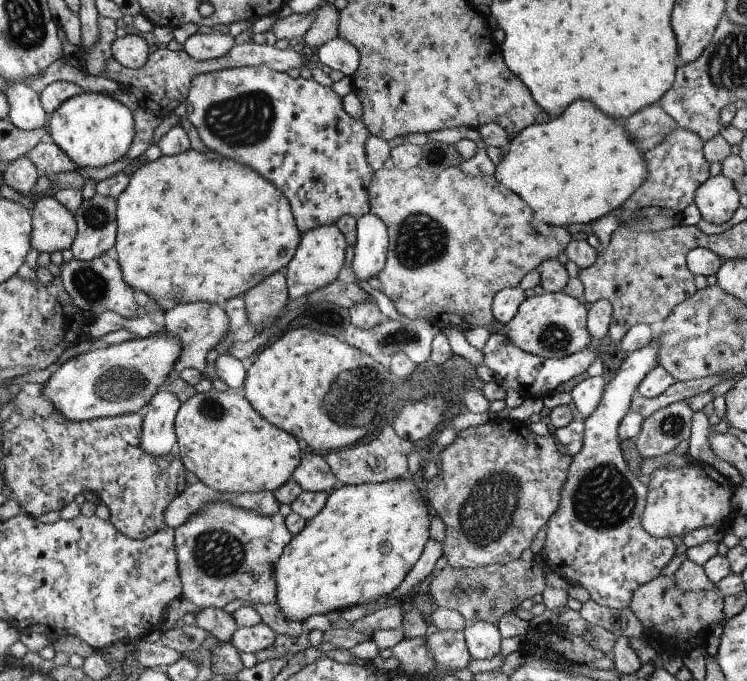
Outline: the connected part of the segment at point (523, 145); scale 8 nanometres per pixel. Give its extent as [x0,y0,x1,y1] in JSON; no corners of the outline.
[494,100,646,228]

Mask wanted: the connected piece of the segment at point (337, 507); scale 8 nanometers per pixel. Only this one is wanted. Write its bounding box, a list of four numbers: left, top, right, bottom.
[276,476,432,623]

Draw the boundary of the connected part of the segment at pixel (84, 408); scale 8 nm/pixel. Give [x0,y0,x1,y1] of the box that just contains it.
[42,332,182,422]

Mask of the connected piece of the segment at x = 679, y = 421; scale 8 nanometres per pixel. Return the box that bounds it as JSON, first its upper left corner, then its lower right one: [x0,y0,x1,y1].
[634,400,695,459]

